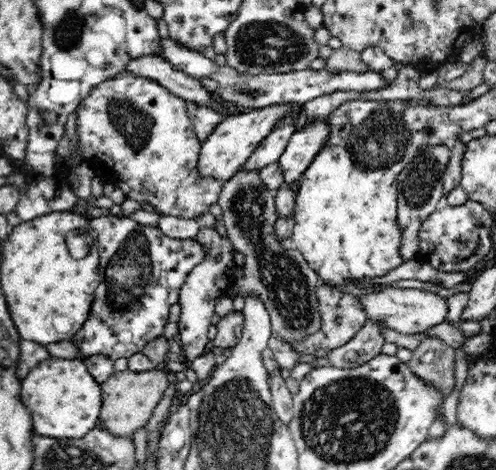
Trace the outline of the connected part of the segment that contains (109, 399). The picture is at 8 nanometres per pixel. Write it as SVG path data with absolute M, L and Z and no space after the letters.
M164 367L142 372L132 372L130 369L114 371L101 386L103 404L98 428L108 429L114 436L132 438L133 432L145 426L154 414L154 408L164 398L171 379L171 374Z

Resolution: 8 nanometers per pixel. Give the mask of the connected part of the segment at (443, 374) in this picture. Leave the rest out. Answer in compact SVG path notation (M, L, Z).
M425 338L407 365L420 379L440 389L446 400L456 382L454 354L455 350L440 338Z

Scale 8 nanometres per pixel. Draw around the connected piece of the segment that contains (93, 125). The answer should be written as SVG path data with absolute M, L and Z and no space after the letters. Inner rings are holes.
M128 70L118 73L92 88L75 110L81 158L102 183L118 186L127 198L140 204L148 203L158 213L195 220L200 214L208 213L211 204L217 203L225 181L200 176L197 162L201 142L194 132L186 105L186 100L172 94L154 79L136 76Z

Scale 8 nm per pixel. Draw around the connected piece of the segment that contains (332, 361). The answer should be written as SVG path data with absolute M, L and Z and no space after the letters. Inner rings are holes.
M367 320L364 327L347 344L334 348L327 354L327 360L332 367L356 368L367 363L378 354L386 343L382 324Z

